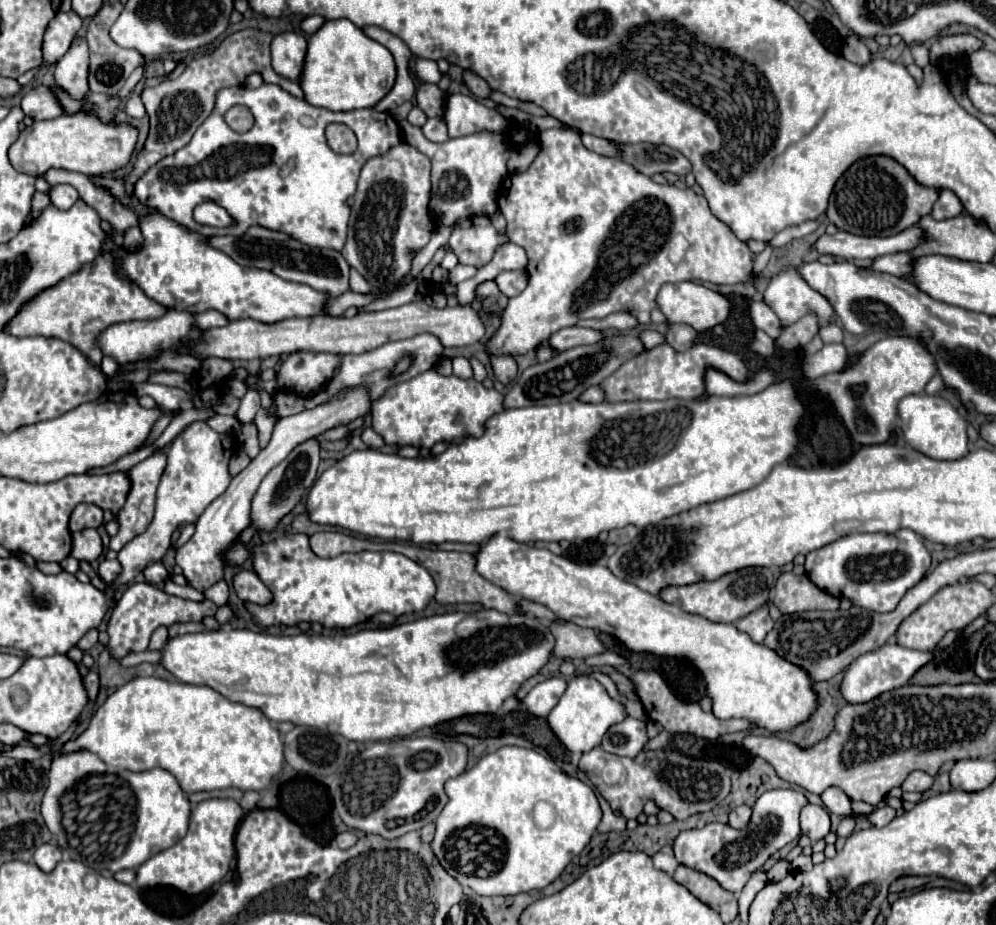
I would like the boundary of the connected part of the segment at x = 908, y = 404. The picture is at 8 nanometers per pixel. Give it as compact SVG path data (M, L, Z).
M928 394L906 396L898 404L898 416L902 422L900 428L904 432L904 438L914 450L936 460L958 460L970 452L966 436L966 420L946 398Z

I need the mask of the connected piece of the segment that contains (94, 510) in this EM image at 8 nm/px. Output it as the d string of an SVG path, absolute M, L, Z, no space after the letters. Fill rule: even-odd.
M78 504L70 516L70 532L78 532L84 528L98 528L102 524L102 510L94 504Z

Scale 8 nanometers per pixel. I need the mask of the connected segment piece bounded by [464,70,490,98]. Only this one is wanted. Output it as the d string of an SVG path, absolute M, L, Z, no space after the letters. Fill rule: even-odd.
M464 72L464 82L466 82L466 86L470 88L470 92L474 94L474 96L480 96L480 98L486 98L488 96L488 92L490 92L490 86L480 78L480 76L476 76L476 74L472 74L472 72Z

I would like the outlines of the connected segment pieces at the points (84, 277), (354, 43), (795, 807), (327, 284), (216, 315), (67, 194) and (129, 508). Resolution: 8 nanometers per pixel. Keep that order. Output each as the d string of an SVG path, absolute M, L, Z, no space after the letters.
M106 234L102 244L102 254L96 256L94 262L84 264L78 272L70 274L68 278L60 280L56 286L50 286L28 300L18 314L6 324L4 332L10 336L52 336L60 338L80 352L88 356L90 362L100 364L102 350L98 348L98 336L112 324L118 322L132 322L132 320L156 320L164 316L164 306L156 300L150 300L138 284L128 282L120 272L118 266L126 256L124 248L118 248L112 240L112 234Z
M346 18L324 22L324 26L308 40L300 86L306 102L312 106L334 112L372 108L392 90L394 82L396 62L392 52L380 42L368 38L362 28Z
M770 790L764 792L754 804L752 822L744 830L710 822L700 830L684 830L676 836L672 848L678 864L694 868L696 872L708 874L724 890L740 892L748 882L750 874L762 868L762 864L782 846L800 836L800 810L808 804L808 798L798 790Z
M212 236L206 238L206 244L224 252L230 256L234 262L242 266L254 266L262 270L270 270L276 276L290 280L290 282L300 282L306 284L318 292L326 292L330 296L338 296L346 292L348 286L348 270L350 266L342 258L340 252L328 250L328 248L312 248L306 246L298 240L286 240L286 242L276 242L276 240L258 240L250 236Z
M214 310L196 314L196 318L194 318L194 328L198 328L198 330L208 330L208 328L224 326L224 324L228 324L228 320L220 312L214 312Z
M58 184L58 186L52 186L50 198L52 198L52 204L56 208L68 210L80 196L78 196L78 192L76 192L74 186L70 186L70 184Z
M162 450L154 452L144 462L128 470L132 480L132 490L124 508L120 510L116 522L120 526L118 534L110 540L110 550L120 552L136 534L146 532L154 518L154 500L160 476L166 466L166 456Z

